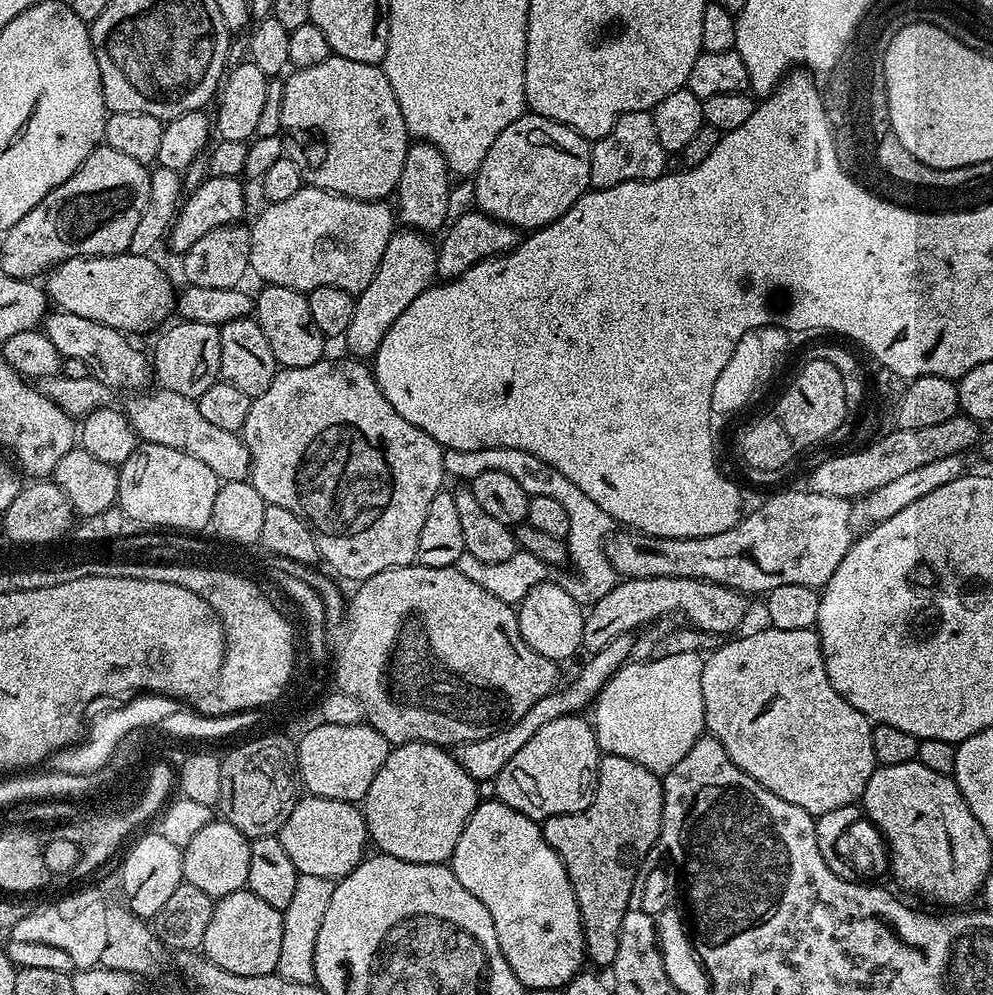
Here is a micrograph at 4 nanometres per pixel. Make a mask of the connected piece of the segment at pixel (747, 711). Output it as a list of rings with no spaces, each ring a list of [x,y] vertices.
[[[764,626],[761,632],[752,632],[749,636],[740,636],[729,644],[721,646],[717,652],[712,652],[704,660],[702,670],[702,702],[704,703],[704,726],[719,744],[724,747],[726,754],[743,772],[750,774],[766,790],[778,794],[778,798],[786,798],[786,802],[794,802],[794,806],[802,806],[813,818],[826,814],[830,810],[838,810],[847,804],[856,804],[866,790],[866,782],[870,782],[873,772],[878,765],[874,758],[872,745],[873,725],[868,717],[863,716],[857,708],[850,706],[846,698],[842,698],[834,690],[830,678],[826,674],[824,655],[820,652],[820,635],[813,629],[806,630],[778,630],[771,626]]]

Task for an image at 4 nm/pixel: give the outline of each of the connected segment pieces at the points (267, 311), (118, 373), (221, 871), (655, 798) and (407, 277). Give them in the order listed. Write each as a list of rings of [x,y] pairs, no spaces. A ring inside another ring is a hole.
[[[264,286],[254,300],[254,319],[260,325],[262,334],[266,334],[266,342],[270,342],[270,350],[274,354],[277,365],[286,368],[305,368],[311,364],[321,363],[324,352],[325,337],[314,326],[310,318],[310,306],[305,293],[295,288],[277,288]]]
[[[63,310],[49,315],[43,321],[42,331],[54,342],[61,357],[77,360],[89,368],[91,375],[105,385],[113,384],[116,388],[132,388],[136,384],[136,368],[146,364],[146,356],[136,348],[128,345],[129,337],[119,328],[111,328],[105,324],[94,322],[90,318],[82,318],[78,314],[70,314]]]
[[[213,819],[211,824],[202,826],[202,830],[198,830],[198,834],[194,834],[191,842],[183,849],[183,879],[198,886],[198,890],[206,890],[206,894],[213,898],[239,892],[248,883],[249,847],[250,840],[234,826],[224,819]]]
[[[604,754],[600,758],[594,791],[586,810],[552,816],[543,821],[544,841],[558,854],[572,883],[574,898],[580,911],[580,925],[584,931],[584,950],[589,961],[593,960],[594,963],[604,966],[611,966],[614,962],[618,954],[622,918],[633,903],[632,887],[636,884],[636,874],[638,878],[641,864],[648,852],[656,846],[663,820],[664,785],[661,777],[630,758]]]
[[[416,230],[403,231],[397,231],[389,238],[372,281],[355,297],[356,309],[346,333],[348,348],[356,355],[353,357],[364,358],[360,356],[371,357],[375,354],[392,323],[412,305],[414,298],[428,289],[436,276],[438,252],[434,244],[428,241],[431,239]]]

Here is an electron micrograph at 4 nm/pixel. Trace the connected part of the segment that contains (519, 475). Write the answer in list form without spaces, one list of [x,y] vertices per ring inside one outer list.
[[[447,448],[443,454],[443,468],[449,476],[456,476],[470,482],[474,477],[484,472],[498,472],[510,475],[518,482],[522,490],[531,498],[544,496],[555,498],[566,511],[568,535],[564,538],[571,563],[586,568],[586,590],[576,590],[575,598],[581,606],[591,606],[602,596],[608,594],[620,581],[615,570],[607,561],[602,561],[602,547],[607,536],[611,533],[614,521],[600,507],[595,506],[590,498],[583,494],[578,486],[558,470],[554,470],[548,463],[542,462],[538,457],[517,448],[480,448],[478,451],[459,452],[456,448]]]

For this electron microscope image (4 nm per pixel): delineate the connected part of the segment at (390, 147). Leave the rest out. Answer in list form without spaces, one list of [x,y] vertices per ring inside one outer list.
[[[332,54],[329,55],[327,60],[318,62],[309,68],[293,71],[291,74],[293,76],[285,84],[282,84],[282,95],[280,98],[282,118],[280,119],[280,127],[285,133],[288,131],[289,138],[296,143],[294,159],[297,164],[302,166],[303,179],[313,188],[322,188],[325,192],[335,192],[341,196],[350,196],[354,200],[376,202],[381,198],[388,198],[384,196],[391,197],[396,185],[400,183],[400,175],[404,169],[404,159],[408,156],[408,149],[410,147],[410,133],[408,127],[404,125],[402,110],[398,106],[396,95],[386,78],[383,67],[374,64],[363,64],[357,60],[348,60],[344,56]]]

